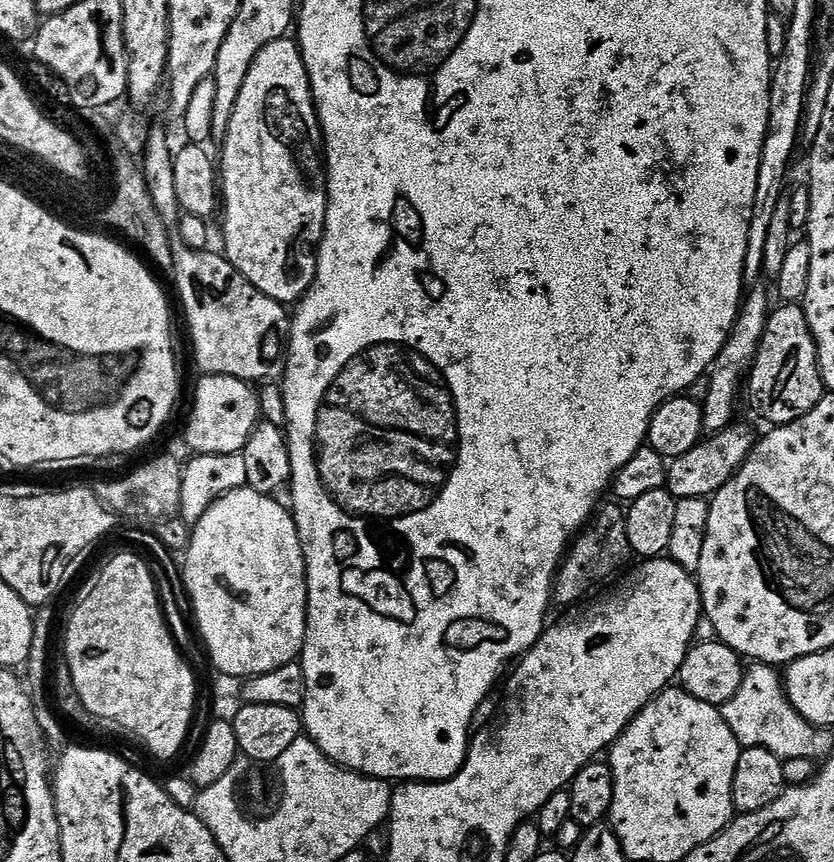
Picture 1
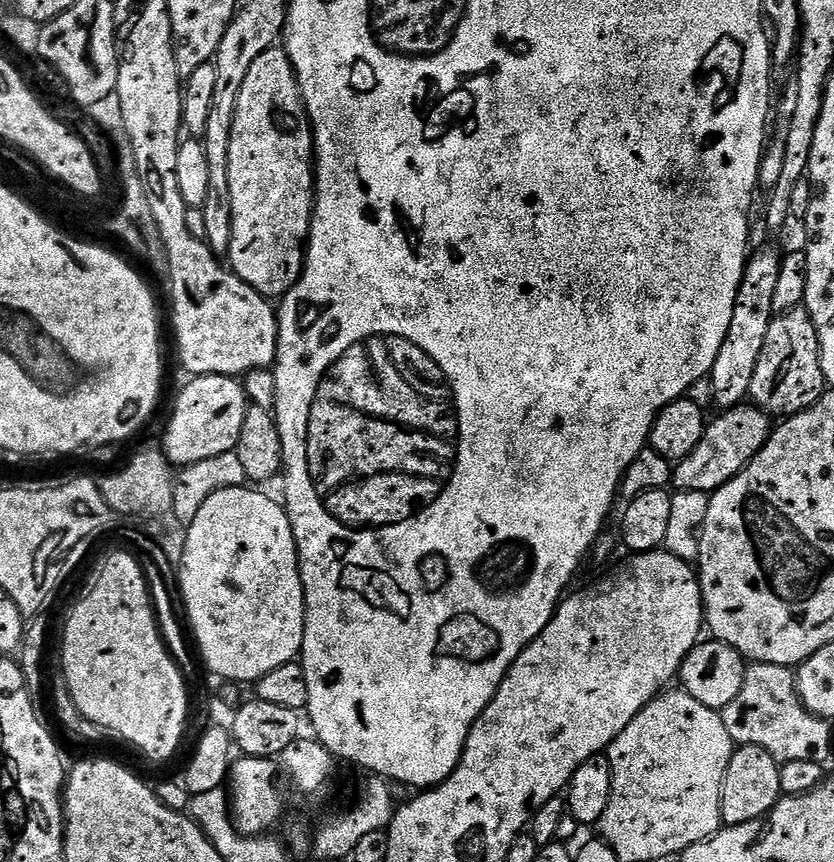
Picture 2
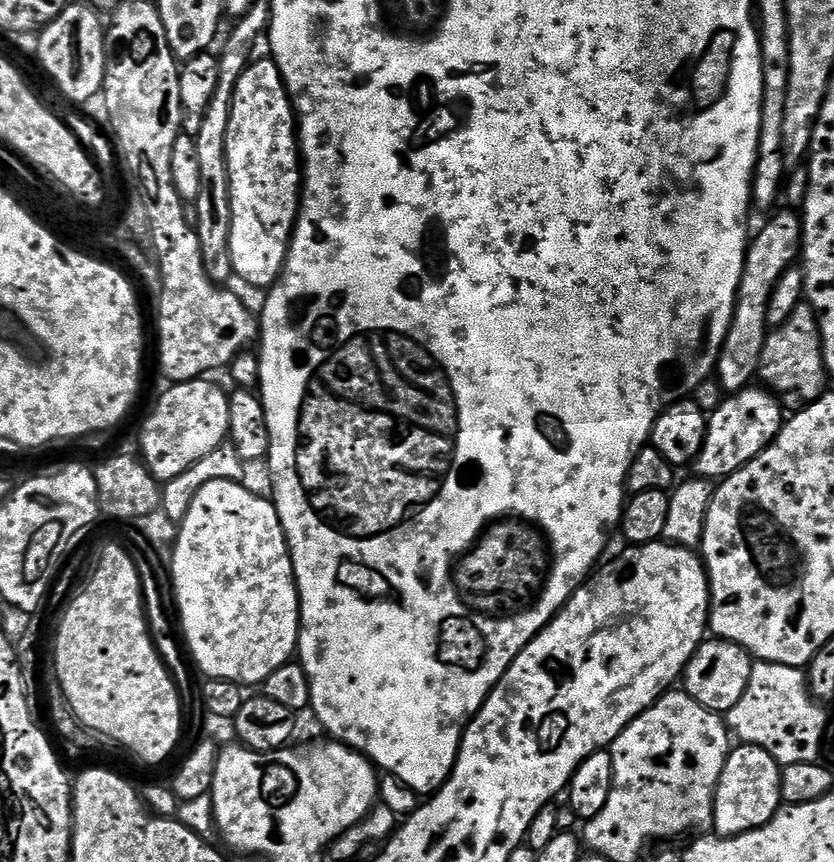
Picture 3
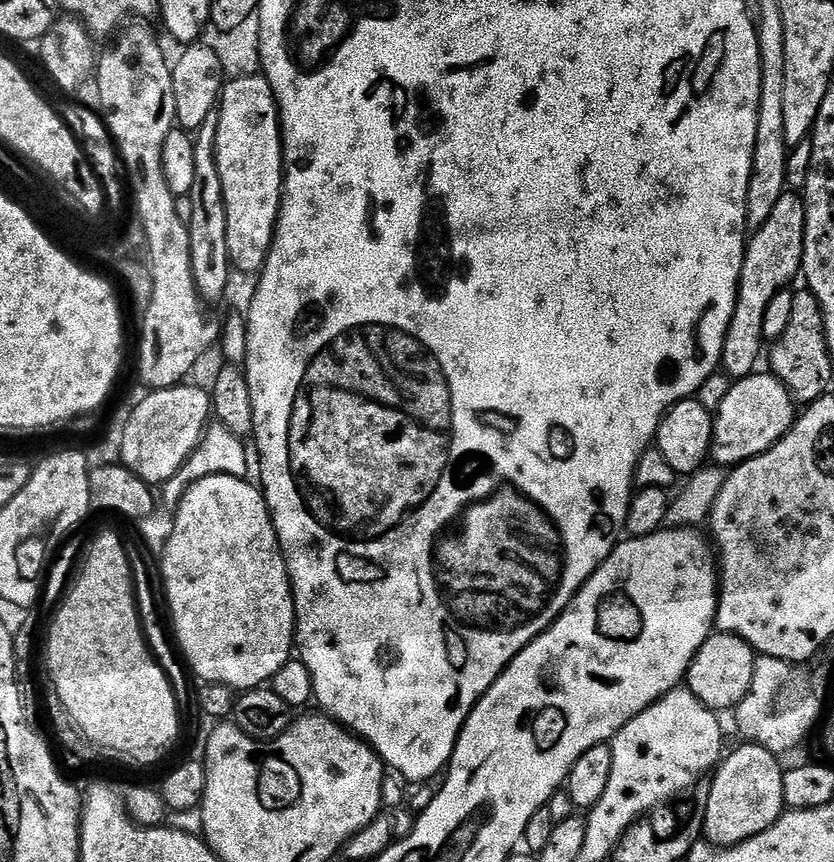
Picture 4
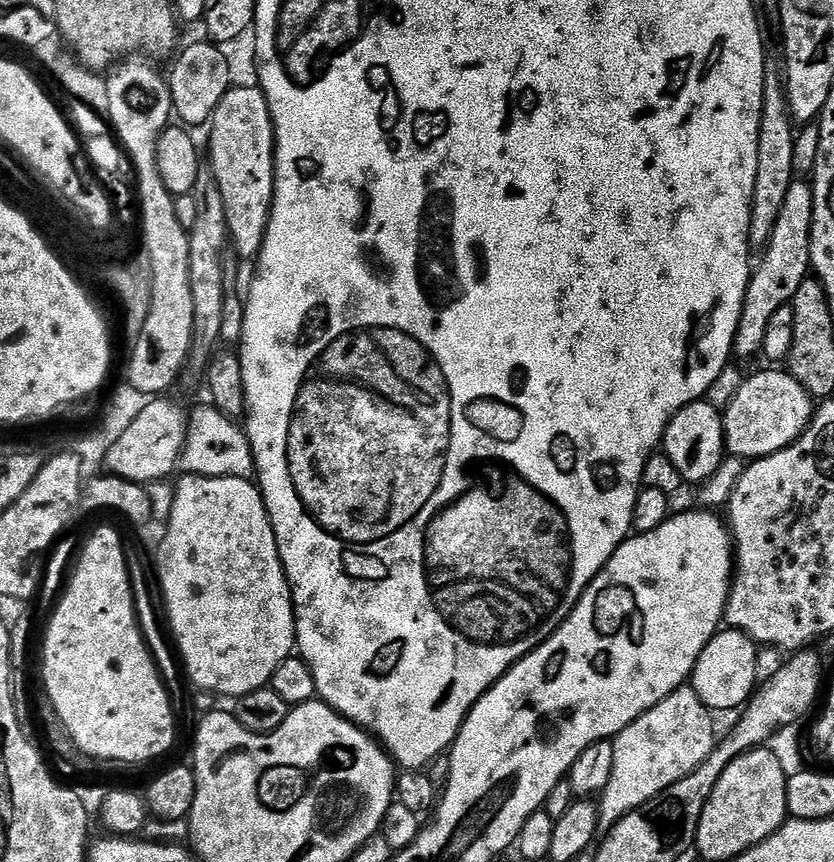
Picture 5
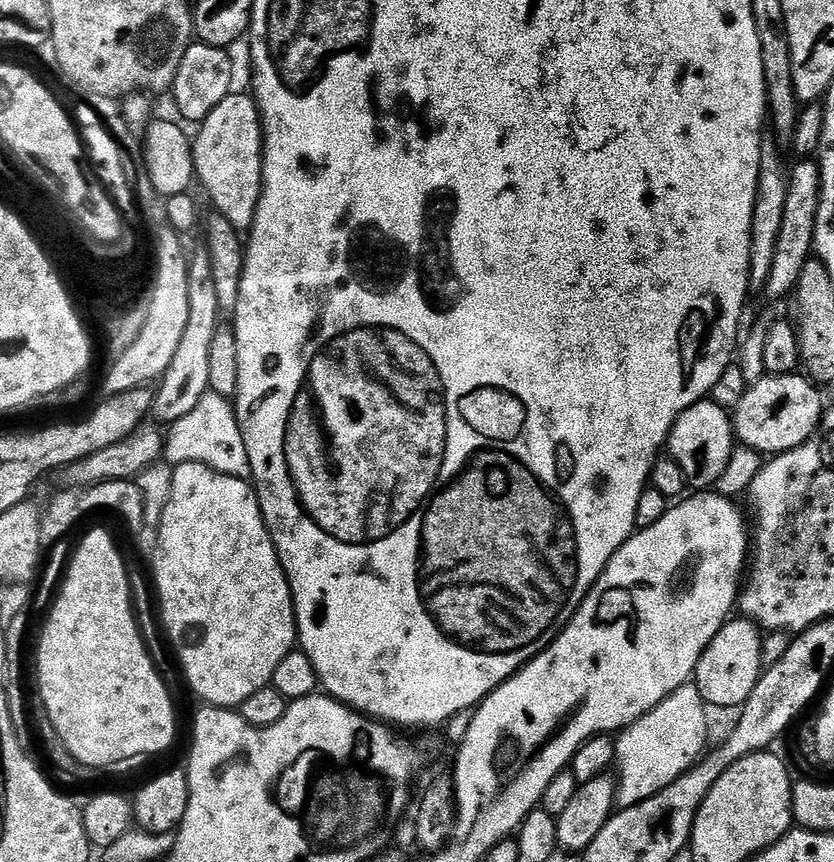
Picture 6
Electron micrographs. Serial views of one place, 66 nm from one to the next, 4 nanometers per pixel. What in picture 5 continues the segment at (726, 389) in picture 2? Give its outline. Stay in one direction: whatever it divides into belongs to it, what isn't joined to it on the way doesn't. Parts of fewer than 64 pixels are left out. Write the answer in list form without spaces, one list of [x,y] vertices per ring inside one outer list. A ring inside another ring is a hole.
[[[794,180],[787,190],[786,198],[782,206],[779,207],[778,216],[772,226],[772,232],[769,233],[766,241],[764,253],[760,256],[760,261],[755,261],[747,280],[747,288],[744,294],[743,304],[740,310],[740,320],[737,322],[735,336],[731,344],[731,351],[740,360],[748,360],[751,356],[759,357],[763,346],[763,339],[766,338],[766,328],[771,315],[781,311],[794,298],[798,286],[809,279],[810,261],[808,258],[808,235],[812,233],[813,216],[813,196],[811,185],[807,182]]]

